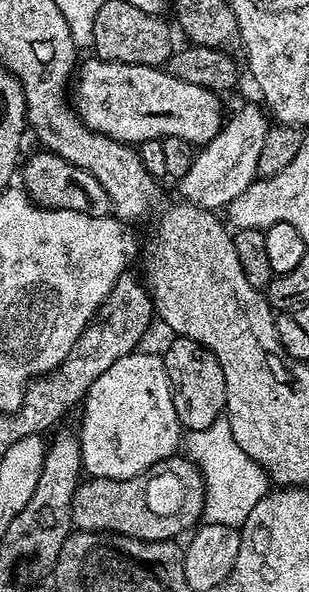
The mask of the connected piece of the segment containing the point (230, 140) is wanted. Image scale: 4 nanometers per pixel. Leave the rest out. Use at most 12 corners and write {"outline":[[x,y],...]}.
{"outline":[[259,105],[229,117],[178,179],[213,212],[258,177],[270,129]]}

